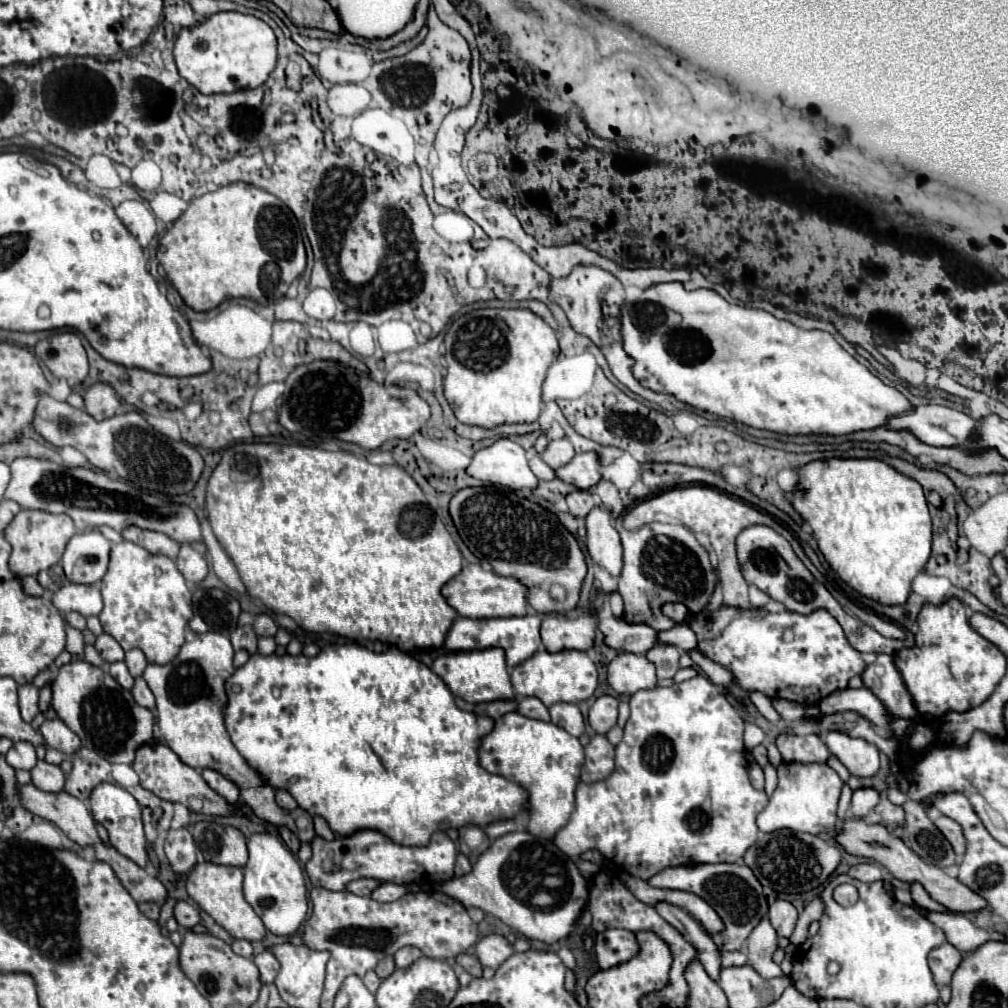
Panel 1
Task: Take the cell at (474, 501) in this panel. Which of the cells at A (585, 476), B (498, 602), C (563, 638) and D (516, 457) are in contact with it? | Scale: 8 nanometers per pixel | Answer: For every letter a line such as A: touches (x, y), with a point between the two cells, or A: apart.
A: apart
B: touches (514, 578)
C: touches (553, 614)
D: touches (503, 486)

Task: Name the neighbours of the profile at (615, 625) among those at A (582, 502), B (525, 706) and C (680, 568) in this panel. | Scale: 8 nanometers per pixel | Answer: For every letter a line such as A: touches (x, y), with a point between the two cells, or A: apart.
A: apart
B: apart
C: touches (640, 623)

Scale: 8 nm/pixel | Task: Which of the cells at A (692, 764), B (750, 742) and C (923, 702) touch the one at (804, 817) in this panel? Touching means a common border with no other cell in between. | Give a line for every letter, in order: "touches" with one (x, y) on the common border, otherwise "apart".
A: touches (759, 813)
B: apart
C: apart

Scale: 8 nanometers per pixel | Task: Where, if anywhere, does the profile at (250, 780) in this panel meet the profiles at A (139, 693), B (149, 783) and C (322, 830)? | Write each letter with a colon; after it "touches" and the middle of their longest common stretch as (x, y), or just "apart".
A: touches (151, 691)
B: touches (179, 756)
C: touches (313, 826)

